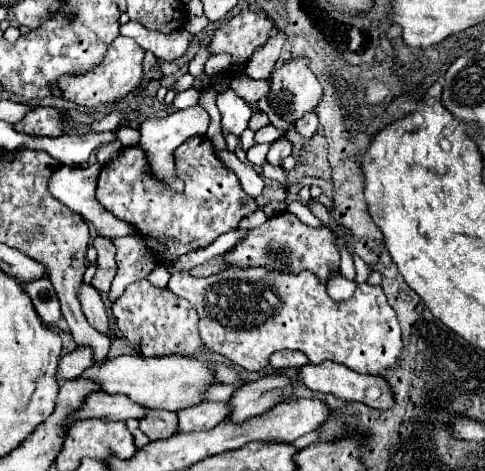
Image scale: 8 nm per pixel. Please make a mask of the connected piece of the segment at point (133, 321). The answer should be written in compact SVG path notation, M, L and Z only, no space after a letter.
M148 280L132 282L124 294L112 304L112 316L116 326L120 328L122 336L128 340L128 344L144 358L152 356L170 356L170 354L184 354L184 356L198 356L198 360L208 362L216 370L216 378L220 384L230 382L242 382L246 384L236 370L232 370L228 364L214 360L212 352L208 352L202 346L202 340L198 338L198 314L186 302L184 298L178 298L168 288L154 288Z

